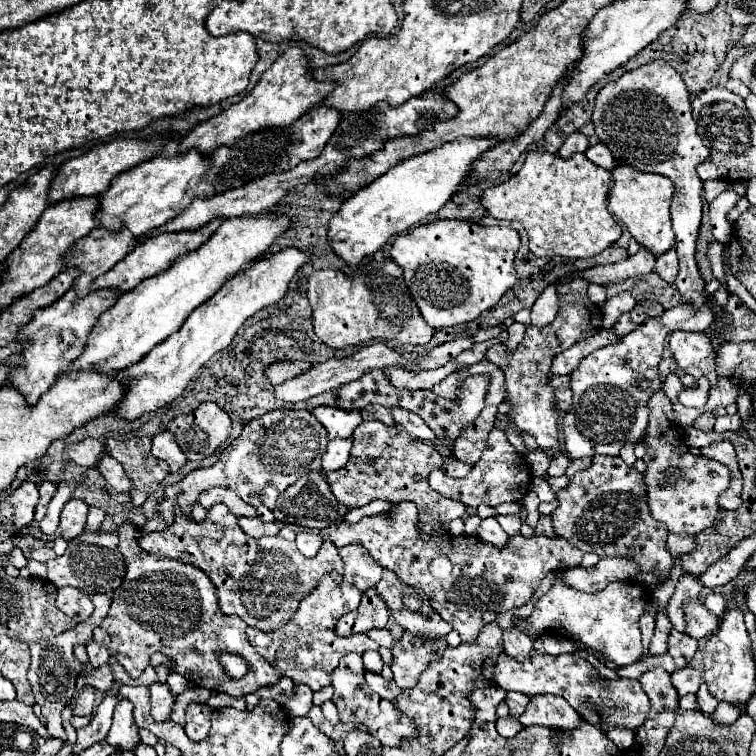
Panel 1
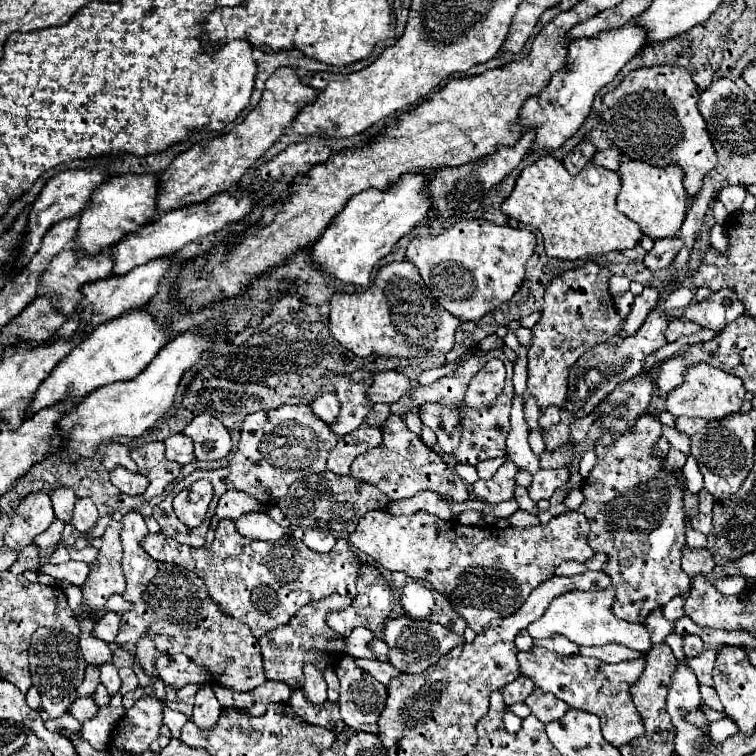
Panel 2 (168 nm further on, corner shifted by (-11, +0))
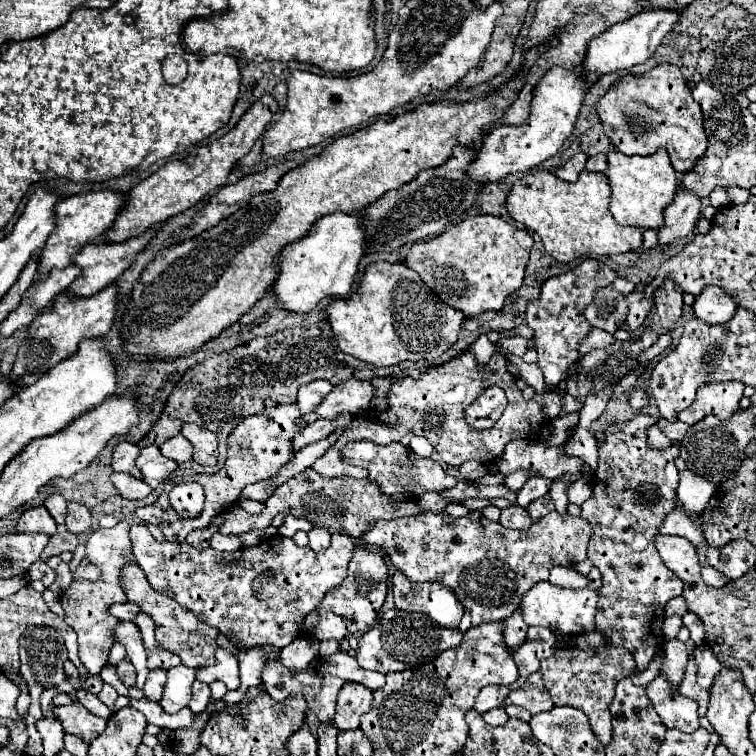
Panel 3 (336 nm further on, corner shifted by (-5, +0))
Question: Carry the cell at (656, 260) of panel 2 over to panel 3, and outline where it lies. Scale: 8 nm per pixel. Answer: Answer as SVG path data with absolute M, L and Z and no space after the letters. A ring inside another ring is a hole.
M677 186L675 198L669 206L665 206L663 216L665 224L659 230L659 244L671 244L677 238L685 238L689 232L693 232L695 222L701 216L701 198Z

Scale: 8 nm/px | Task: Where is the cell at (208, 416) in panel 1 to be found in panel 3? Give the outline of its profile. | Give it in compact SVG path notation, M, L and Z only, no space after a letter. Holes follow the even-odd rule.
M185 424L181 434L193 444L193 460L201 466L215 466L217 464L217 438L213 432L197 426Z

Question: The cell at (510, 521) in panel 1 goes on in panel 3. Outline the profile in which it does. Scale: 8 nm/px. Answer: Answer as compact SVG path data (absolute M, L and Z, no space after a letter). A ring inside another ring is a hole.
M511 504L509 508L503 508L501 510L501 518L499 518L499 524L505 526L505 528L515 528L515 530L525 530L529 528L533 522L527 514L525 508L517 506L517 504Z

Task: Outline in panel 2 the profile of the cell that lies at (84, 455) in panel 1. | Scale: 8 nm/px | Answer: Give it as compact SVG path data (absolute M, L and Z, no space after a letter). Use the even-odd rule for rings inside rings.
M111 442L111 444L109 444L109 450L107 450L107 454L103 456L101 464L103 464L107 470L113 470L115 466L125 466L125 468L131 470L131 472L137 472L137 464L129 458L127 446L117 444L117 442Z

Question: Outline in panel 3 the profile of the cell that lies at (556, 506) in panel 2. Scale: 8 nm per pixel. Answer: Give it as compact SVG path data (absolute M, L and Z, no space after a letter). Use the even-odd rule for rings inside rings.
M561 476L561 478L555 478L553 484L551 484L551 490L549 490L549 496L553 498L555 506L557 506L557 512L567 512L567 486L569 486L569 478L571 476Z

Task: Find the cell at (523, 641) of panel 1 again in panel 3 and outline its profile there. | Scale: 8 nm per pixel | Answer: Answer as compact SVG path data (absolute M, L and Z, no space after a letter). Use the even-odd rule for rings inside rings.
M515 610L507 620L503 620L503 634L505 634L505 644L507 646L521 646L527 638L527 626L521 618L521 612Z

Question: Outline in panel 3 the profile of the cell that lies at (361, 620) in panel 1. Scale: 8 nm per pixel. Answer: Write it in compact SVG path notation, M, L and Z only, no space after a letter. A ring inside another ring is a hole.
M361 544L355 546L353 558L347 568L345 582L341 582L341 586L337 586L337 590L329 590L329 594L321 600L321 606L317 606L317 612L321 616L321 620L315 628L317 640L323 640L323 638L341 640L341 638L347 638L357 632L359 634L367 632L375 624L377 614L385 602L387 584L389 584L389 568L387 568L385 554L381 550L365 548Z

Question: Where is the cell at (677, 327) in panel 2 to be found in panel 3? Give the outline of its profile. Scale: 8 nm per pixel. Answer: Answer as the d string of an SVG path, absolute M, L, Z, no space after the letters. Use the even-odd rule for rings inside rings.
M663 278L661 286L653 292L653 300L665 332L675 330L683 314L683 290L673 282L673 278Z

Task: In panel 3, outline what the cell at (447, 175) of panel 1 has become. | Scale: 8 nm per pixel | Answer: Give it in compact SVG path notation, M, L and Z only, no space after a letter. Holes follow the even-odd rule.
M329 214L319 218L311 230L305 234L305 238L291 242L289 246L285 246L285 250L281 250L279 254L279 268L277 268L277 278L275 284L269 288L269 292L273 294L277 308L283 308L287 312L311 312L317 302L325 296L347 296L347 292L351 290L353 278L357 274L357 262L363 258L365 254L365 230L361 228L361 216L363 214Z

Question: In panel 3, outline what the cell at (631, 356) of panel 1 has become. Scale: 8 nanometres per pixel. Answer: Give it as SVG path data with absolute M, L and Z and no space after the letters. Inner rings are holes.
M707 286L695 298L693 310L695 310L695 316L705 320L707 324L723 324L733 318L735 310L737 310L737 302L729 294L725 294L725 290Z

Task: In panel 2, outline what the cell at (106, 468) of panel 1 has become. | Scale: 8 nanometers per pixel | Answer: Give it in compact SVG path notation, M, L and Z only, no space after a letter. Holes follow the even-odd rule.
M117 466L115 470L111 470L111 482L113 486L117 486L121 492L129 496L139 496L149 486L149 480L145 476L141 476L139 472L123 470L123 466Z

